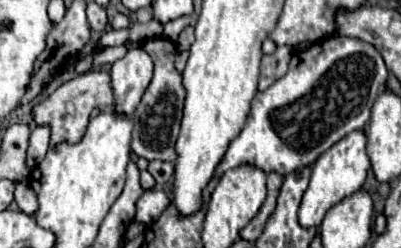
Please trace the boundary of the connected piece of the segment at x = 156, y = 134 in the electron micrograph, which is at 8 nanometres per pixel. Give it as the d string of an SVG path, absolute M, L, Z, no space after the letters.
M158 37L150 39L142 45L146 53L154 61L154 77L150 87L146 89L142 103L134 111L134 131L132 131L132 151L138 157L144 157L148 161L168 161L174 163L176 153L174 153L174 143L178 137L180 121L182 121L182 109L184 109L184 87L182 87L182 75L174 67L174 55L176 55L176 45L168 37Z

